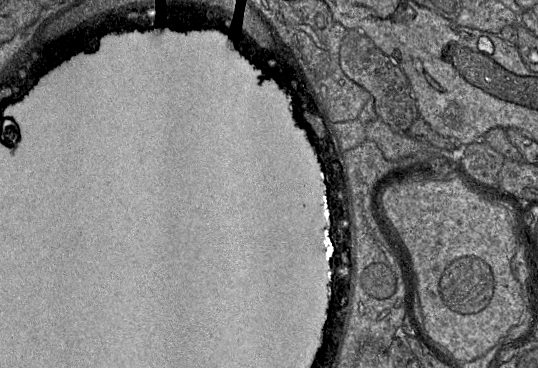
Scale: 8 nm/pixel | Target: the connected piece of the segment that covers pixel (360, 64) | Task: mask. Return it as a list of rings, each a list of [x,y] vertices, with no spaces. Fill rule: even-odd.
[[[348,30],[340,48],[340,66],[344,74],[367,90],[375,102],[377,117],[394,131],[407,132],[419,117],[416,100],[406,75],[361,31]]]

